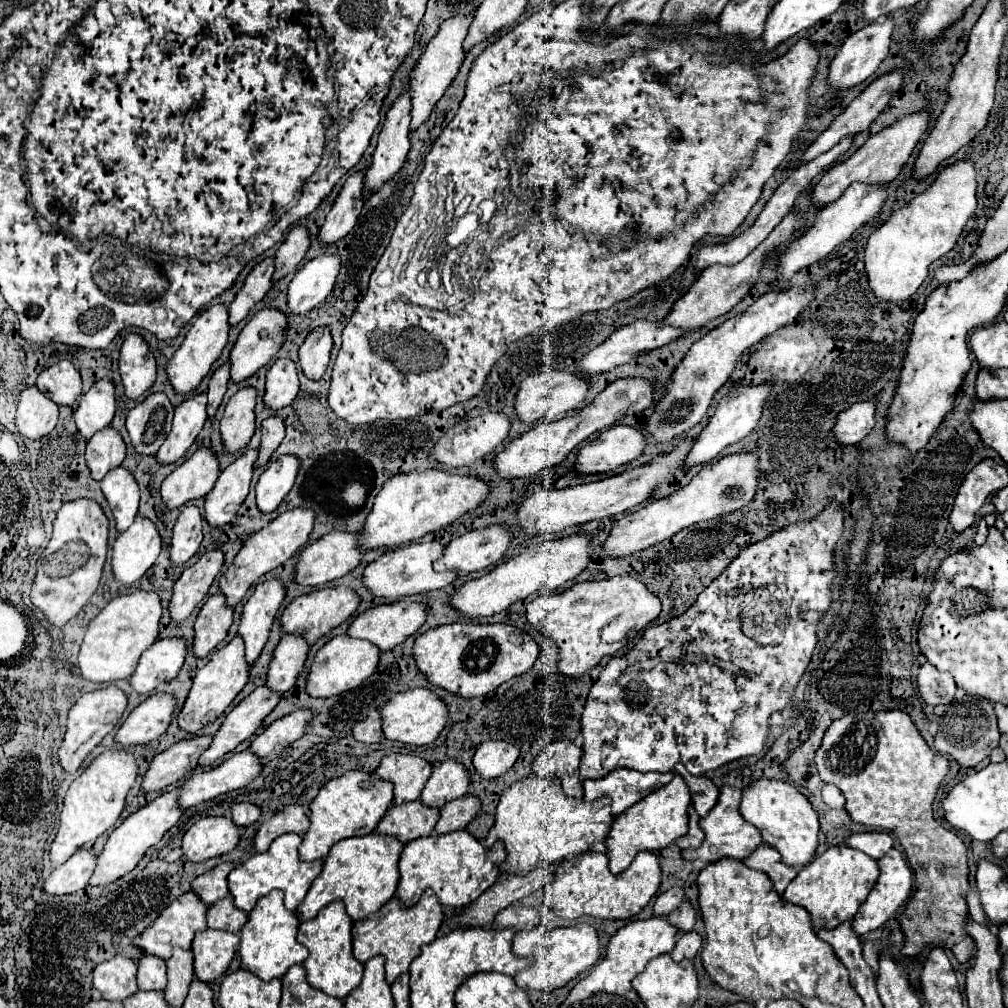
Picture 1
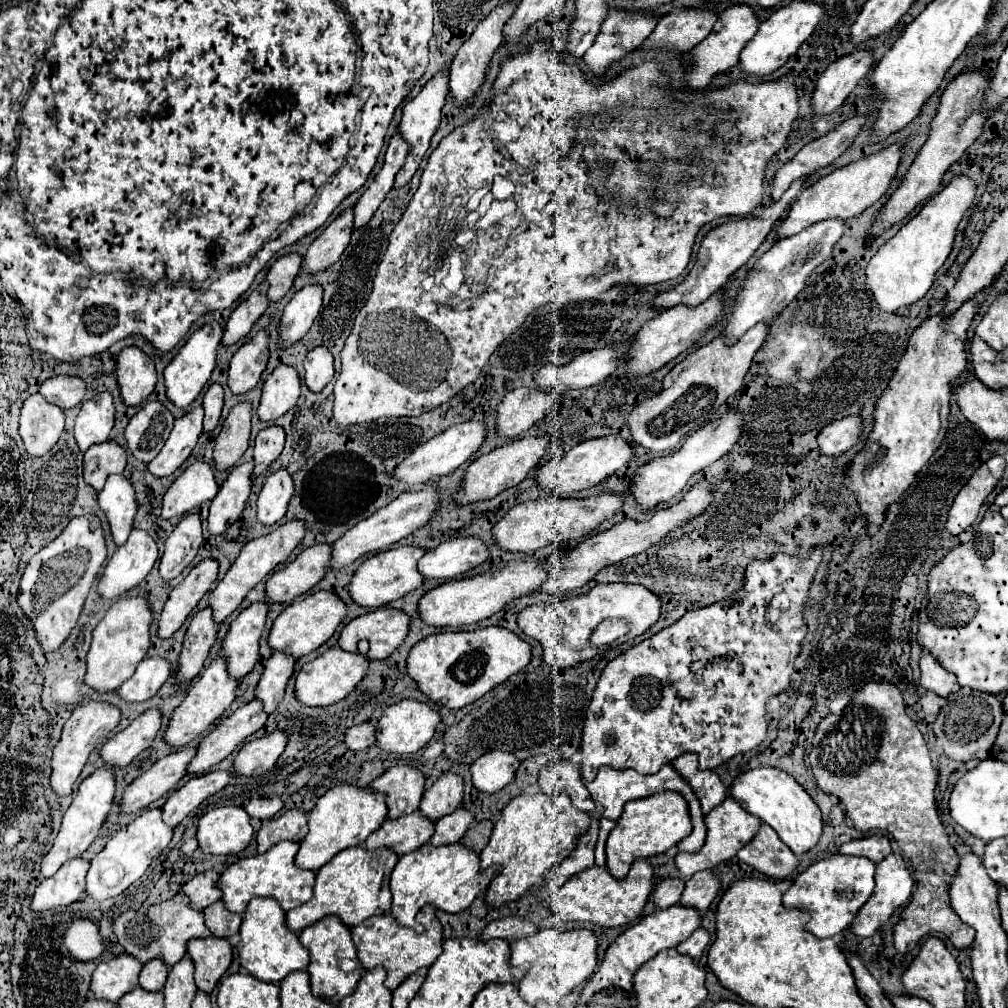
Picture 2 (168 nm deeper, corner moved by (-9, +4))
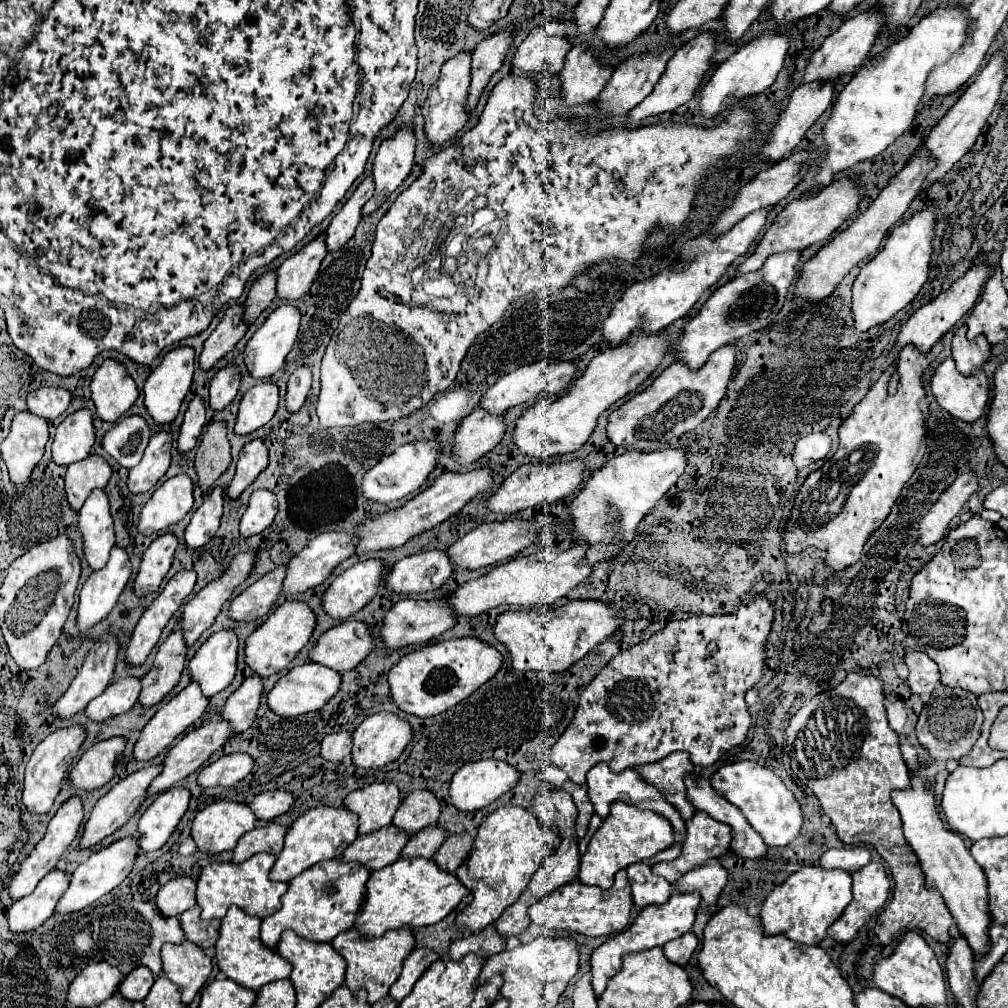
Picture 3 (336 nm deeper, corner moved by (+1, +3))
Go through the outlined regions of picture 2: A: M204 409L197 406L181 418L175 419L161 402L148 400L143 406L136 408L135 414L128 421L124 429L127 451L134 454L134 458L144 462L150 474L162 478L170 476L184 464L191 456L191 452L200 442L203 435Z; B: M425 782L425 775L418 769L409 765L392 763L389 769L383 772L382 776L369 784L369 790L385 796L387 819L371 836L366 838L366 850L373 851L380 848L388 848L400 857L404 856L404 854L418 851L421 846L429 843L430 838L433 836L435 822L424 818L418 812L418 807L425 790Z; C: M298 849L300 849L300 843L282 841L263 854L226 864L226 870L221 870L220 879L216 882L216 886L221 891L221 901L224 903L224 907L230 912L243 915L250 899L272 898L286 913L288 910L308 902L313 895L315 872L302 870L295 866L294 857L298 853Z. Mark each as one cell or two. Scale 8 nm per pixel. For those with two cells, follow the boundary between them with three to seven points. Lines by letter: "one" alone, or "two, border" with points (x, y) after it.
A: two, border (175, 419), (161, 448), (147, 465)
B: two, border (417, 811), (414, 810), (410, 813), (387, 819)
C: one

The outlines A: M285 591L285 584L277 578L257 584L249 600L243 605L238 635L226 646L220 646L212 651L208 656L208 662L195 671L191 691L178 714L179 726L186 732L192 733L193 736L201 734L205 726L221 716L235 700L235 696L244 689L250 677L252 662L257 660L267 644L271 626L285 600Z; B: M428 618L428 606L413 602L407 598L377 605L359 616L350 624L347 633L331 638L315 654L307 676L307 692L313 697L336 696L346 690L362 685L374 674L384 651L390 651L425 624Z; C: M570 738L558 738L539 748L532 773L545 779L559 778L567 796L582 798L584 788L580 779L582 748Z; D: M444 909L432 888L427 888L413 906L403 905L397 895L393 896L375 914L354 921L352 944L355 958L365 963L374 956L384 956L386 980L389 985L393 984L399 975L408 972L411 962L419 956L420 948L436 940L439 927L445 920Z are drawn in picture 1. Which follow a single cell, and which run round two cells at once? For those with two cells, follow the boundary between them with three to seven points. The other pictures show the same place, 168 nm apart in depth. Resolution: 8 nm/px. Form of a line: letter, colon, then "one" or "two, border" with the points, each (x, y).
A: two, border (238, 635), (244, 643), (245, 657), (251, 663)
B: two, border (346, 633), (353, 637), (371, 641), (383, 651)
C: one
D: one

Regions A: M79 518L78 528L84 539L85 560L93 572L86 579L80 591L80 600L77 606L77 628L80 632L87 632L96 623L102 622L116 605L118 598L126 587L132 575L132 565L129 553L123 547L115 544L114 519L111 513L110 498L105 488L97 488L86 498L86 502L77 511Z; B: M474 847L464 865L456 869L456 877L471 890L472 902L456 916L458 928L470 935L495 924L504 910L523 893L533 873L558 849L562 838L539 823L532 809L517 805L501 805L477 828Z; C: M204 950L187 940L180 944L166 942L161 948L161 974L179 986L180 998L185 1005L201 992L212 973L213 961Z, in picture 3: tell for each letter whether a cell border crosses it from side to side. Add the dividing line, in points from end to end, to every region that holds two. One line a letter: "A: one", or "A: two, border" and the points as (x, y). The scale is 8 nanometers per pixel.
A: two, border (115, 544), (110, 549), (106, 562), (93, 571)
B: one
C: one

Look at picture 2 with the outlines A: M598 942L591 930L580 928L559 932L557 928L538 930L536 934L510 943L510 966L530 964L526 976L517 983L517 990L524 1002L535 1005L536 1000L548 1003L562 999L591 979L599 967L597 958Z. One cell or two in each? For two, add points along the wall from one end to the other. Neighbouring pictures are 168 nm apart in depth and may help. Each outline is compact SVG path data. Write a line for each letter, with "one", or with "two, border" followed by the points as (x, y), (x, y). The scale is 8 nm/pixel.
A: one

